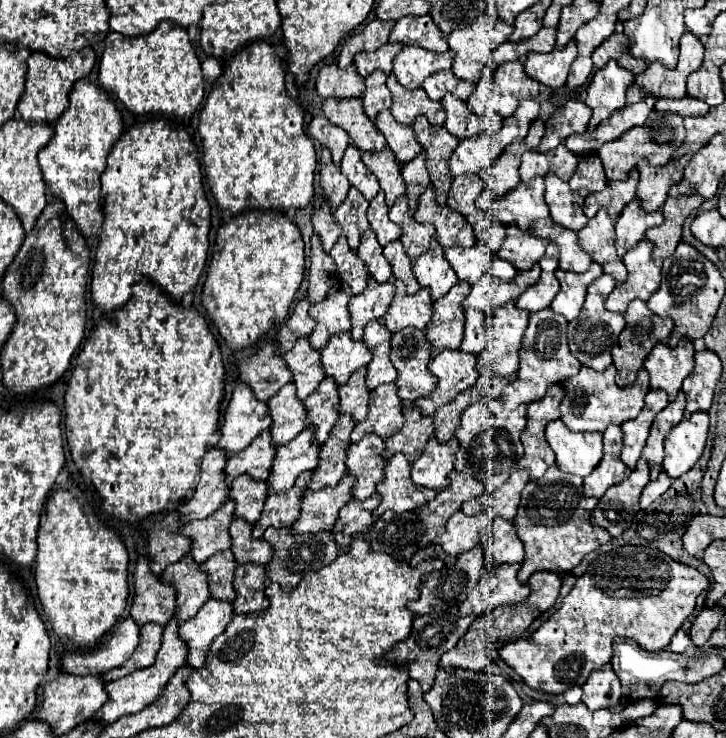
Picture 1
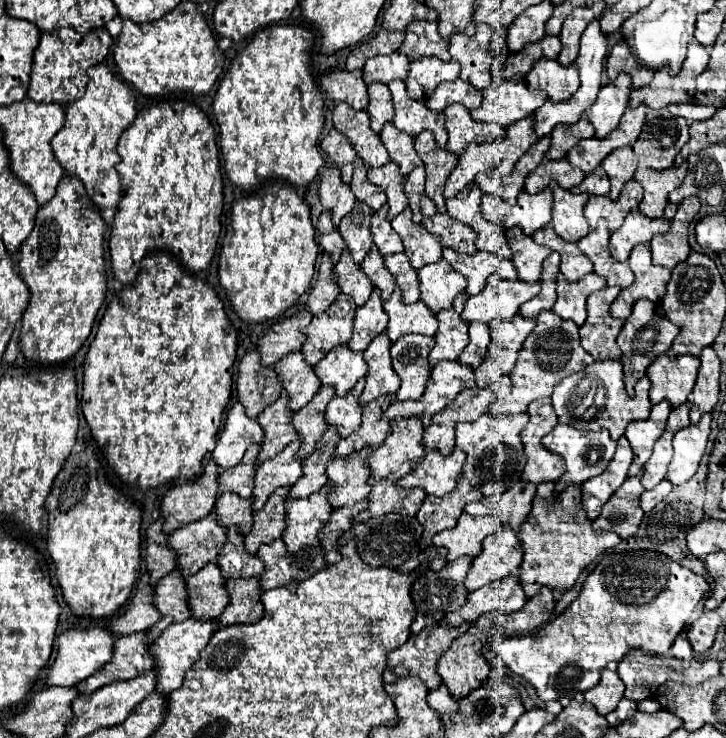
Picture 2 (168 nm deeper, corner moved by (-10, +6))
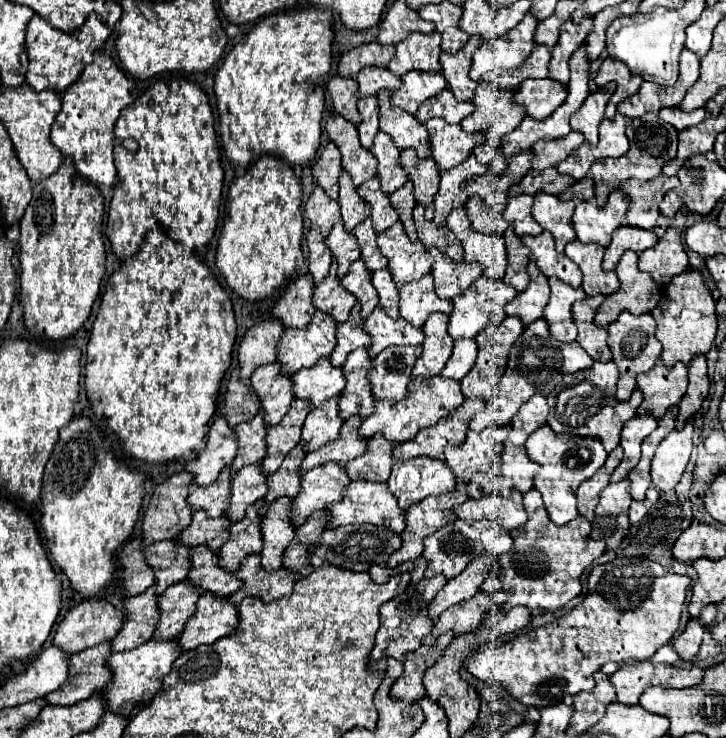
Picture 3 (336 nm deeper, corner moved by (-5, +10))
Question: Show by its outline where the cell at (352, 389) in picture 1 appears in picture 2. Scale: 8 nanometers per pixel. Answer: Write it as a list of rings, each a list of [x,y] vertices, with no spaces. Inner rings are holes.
[[[361,378],[345,396],[333,398],[325,410],[327,424],[335,424],[343,438],[353,434],[361,426],[363,408],[359,406],[359,394],[363,392],[363,382],[365,378]]]

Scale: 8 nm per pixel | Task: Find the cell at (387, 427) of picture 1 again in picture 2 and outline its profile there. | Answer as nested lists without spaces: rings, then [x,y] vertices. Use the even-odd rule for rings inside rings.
[[[385,394],[383,398],[377,398],[375,402],[369,402],[363,408],[361,428],[349,436],[357,450],[361,450],[367,444],[379,446],[387,438],[387,432],[391,432],[391,420],[385,418],[383,414],[391,402],[395,402],[395,394]]]

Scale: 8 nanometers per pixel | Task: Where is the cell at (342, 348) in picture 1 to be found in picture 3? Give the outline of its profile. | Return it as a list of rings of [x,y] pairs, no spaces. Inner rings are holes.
[[[328,358],[318,360],[312,368],[302,368],[296,374],[292,374],[292,392],[294,398],[308,400],[312,406],[322,406],[332,396],[338,396],[342,392],[342,386],[346,384],[342,376],[342,368],[334,368]]]

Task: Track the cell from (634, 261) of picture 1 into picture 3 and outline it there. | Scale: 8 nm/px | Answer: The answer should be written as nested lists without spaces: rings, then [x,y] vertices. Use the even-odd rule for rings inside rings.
[[[632,250],[620,258],[616,276],[620,280],[620,288],[614,294],[606,296],[594,314],[594,324],[600,328],[608,326],[624,310],[634,316],[652,312],[652,308],[658,304],[658,298],[662,298],[662,290],[650,278],[650,274],[638,270],[638,254]]]

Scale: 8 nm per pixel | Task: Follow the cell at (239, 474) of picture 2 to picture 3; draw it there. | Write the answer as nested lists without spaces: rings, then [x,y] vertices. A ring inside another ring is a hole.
[[[226,468],[218,474],[216,482],[212,482],[210,486],[194,488],[188,494],[188,504],[194,510],[204,510],[210,518],[218,518],[228,508],[230,484],[232,484],[232,476],[230,476],[230,468]]]

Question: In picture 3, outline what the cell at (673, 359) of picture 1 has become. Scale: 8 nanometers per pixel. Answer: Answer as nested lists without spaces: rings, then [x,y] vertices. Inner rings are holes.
[[[660,362],[646,374],[638,374],[638,390],[644,394],[644,402],[640,404],[638,414],[654,414],[654,418],[662,418],[662,414],[680,402],[686,394],[688,386],[688,368],[678,362],[674,368],[666,368]]]

